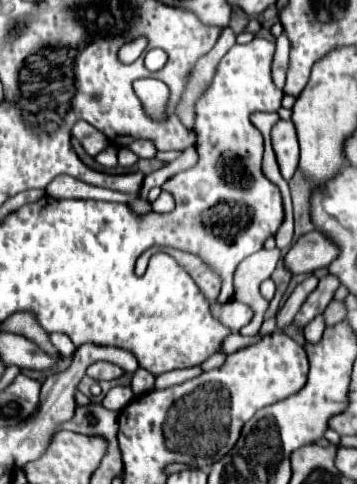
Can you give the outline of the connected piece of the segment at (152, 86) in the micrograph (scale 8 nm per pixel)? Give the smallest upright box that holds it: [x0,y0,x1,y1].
[133,79,169,117]

